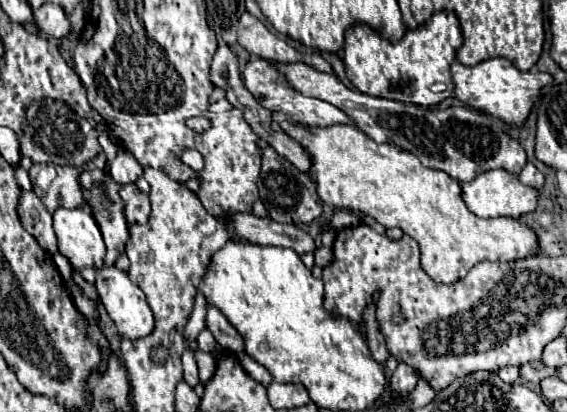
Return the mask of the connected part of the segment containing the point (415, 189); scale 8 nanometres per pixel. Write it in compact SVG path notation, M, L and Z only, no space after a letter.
M285 120L281 128L309 150L313 158L311 178L317 182L317 192L321 200L335 208L347 208L351 212L359 210L363 214L369 214L385 228L393 228L393 226L401 228L419 244L421 268L437 284L453 284L465 278L467 272L483 260L513 262L513 260L523 260L527 256L541 254L535 230L531 230L527 224L519 222L517 218L491 218L491 220L477 218L467 208L463 200L461 184L455 178L443 174L441 170L425 168L419 162L419 158L407 150L401 150L391 144L377 144L357 126L347 126L347 124L335 124L327 128L307 128L301 124L293 126L289 120Z

